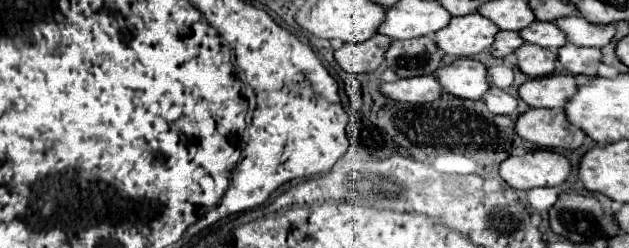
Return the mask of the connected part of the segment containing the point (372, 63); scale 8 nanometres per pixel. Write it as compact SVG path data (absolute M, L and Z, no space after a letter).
M376 34L362 44L344 44L334 52L336 62L350 74L372 72L384 62L384 52L394 40L384 34Z

